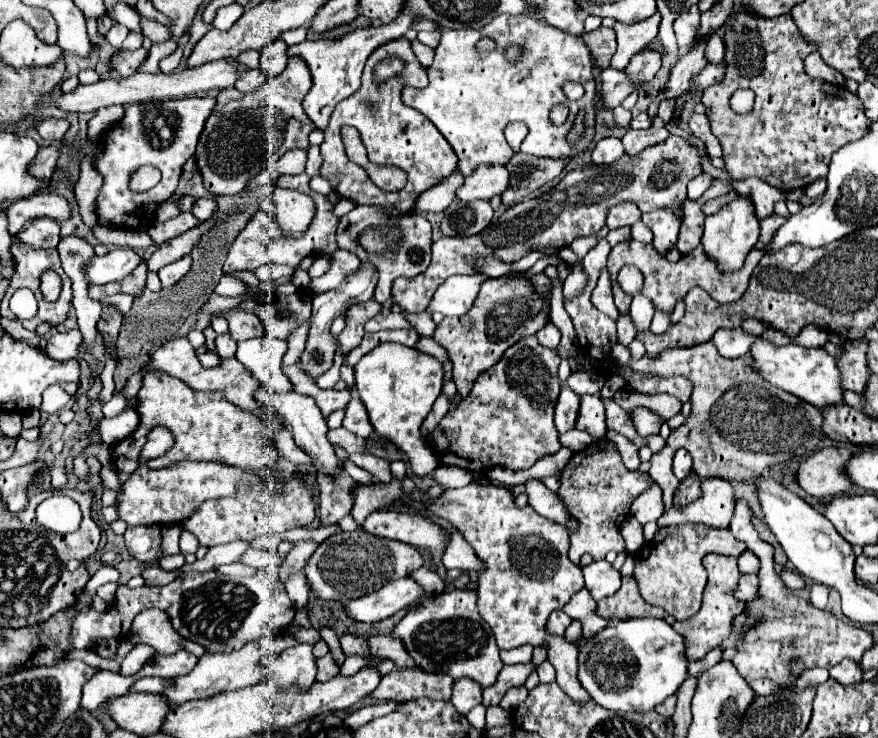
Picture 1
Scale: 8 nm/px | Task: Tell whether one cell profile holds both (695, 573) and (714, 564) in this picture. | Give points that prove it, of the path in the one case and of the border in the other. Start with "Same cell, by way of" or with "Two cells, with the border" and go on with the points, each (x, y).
Two cells, with the border (677, 621), (688, 620), (701, 609), (703, 592), (705, 591), (705, 586), (707, 586), (708, 578), (702, 559), (710, 553), (737, 557)

